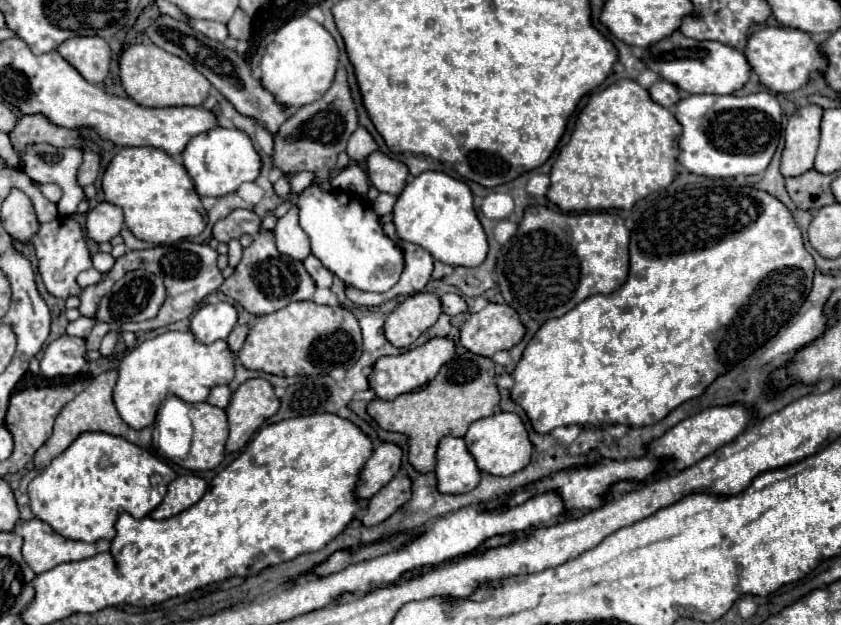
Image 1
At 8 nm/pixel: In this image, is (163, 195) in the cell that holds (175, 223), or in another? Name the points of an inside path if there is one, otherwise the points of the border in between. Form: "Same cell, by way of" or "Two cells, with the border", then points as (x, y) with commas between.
Same cell, by way of (163, 210)

